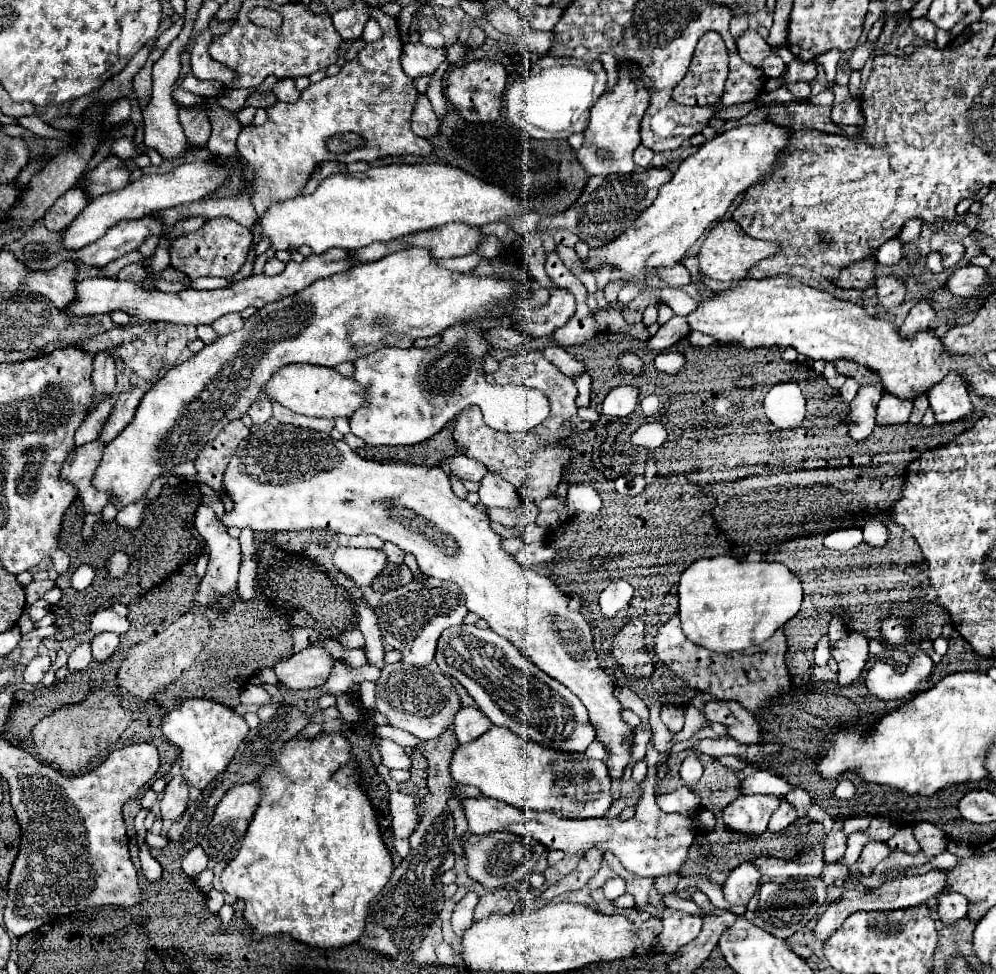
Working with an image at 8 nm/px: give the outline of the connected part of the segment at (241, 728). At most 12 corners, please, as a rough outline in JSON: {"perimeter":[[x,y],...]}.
{"perimeter":[[183,702],[161,728],[203,790],[249,732],[227,706]]}

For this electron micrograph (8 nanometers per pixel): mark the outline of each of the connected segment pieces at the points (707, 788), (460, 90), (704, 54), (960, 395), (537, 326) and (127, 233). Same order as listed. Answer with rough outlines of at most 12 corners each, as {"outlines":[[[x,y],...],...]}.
{"outlines":[[[699,754],[693,786],[701,808],[719,814],[739,796],[737,772]],[[475,60],[451,70],[445,96],[467,122],[501,114],[507,74]],[[709,32],[697,43],[687,78],[673,100],[715,106],[721,120],[737,120],[743,104],[721,106],[729,53]],[[957,374],[929,392],[939,424],[973,414],[965,382]],[[551,292],[511,328],[525,338],[541,338],[561,328],[575,312],[573,294]],[[155,218],[117,222],[103,238],[81,248],[77,260],[101,268],[137,250]]]}

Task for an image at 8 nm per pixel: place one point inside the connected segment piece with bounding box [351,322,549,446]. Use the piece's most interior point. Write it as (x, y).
(410, 397)

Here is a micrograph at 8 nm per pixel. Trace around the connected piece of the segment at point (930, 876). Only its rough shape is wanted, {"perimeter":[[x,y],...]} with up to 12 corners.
{"perimeter":[[941,870],[843,890],[817,920],[819,942],[861,910],[921,904],[945,886]]}

